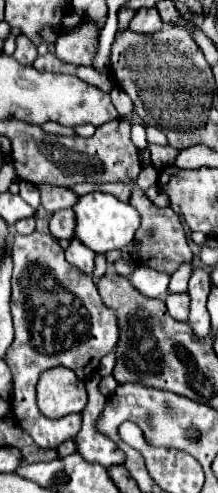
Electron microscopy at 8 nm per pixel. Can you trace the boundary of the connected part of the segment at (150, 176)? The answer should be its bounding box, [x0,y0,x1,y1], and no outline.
[137,164,157,190]

